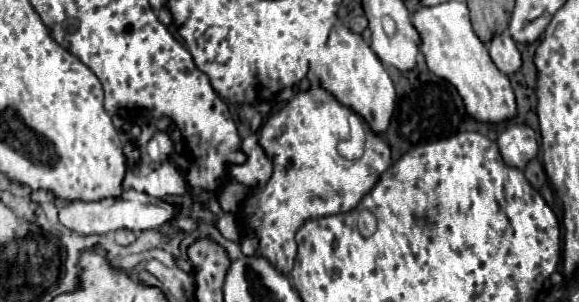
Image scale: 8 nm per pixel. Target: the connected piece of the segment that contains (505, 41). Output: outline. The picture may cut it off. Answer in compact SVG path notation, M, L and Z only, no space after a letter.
M504 33L504 35L494 35L492 41L488 43L488 53L494 61L494 65L506 73L506 75L512 75L514 71L520 69L522 65L522 59L520 59L520 51L514 43L514 39Z

